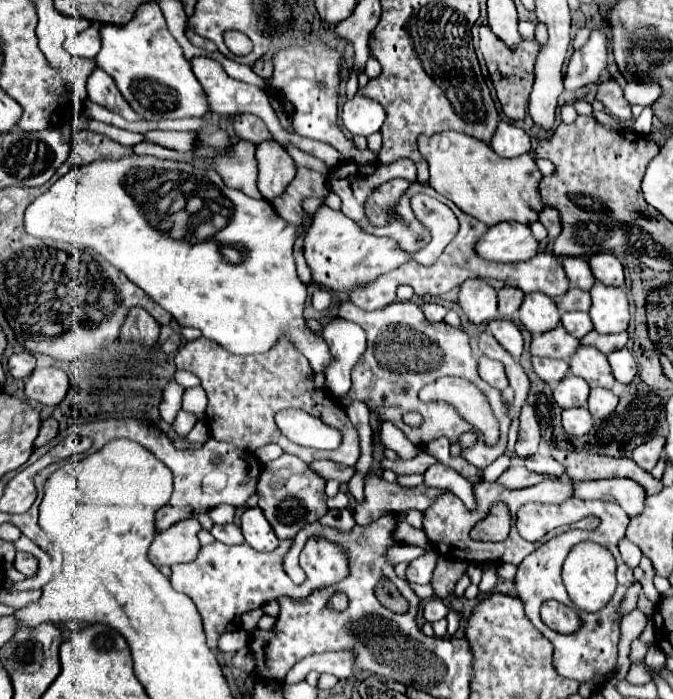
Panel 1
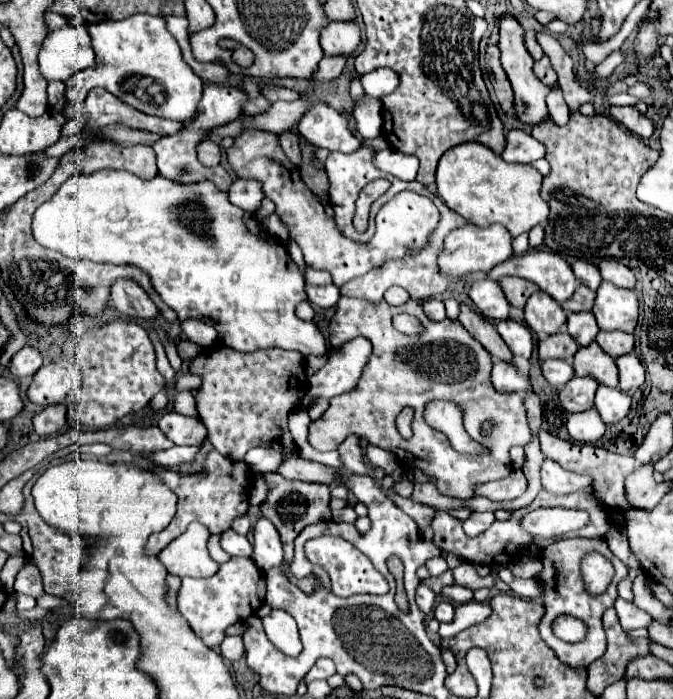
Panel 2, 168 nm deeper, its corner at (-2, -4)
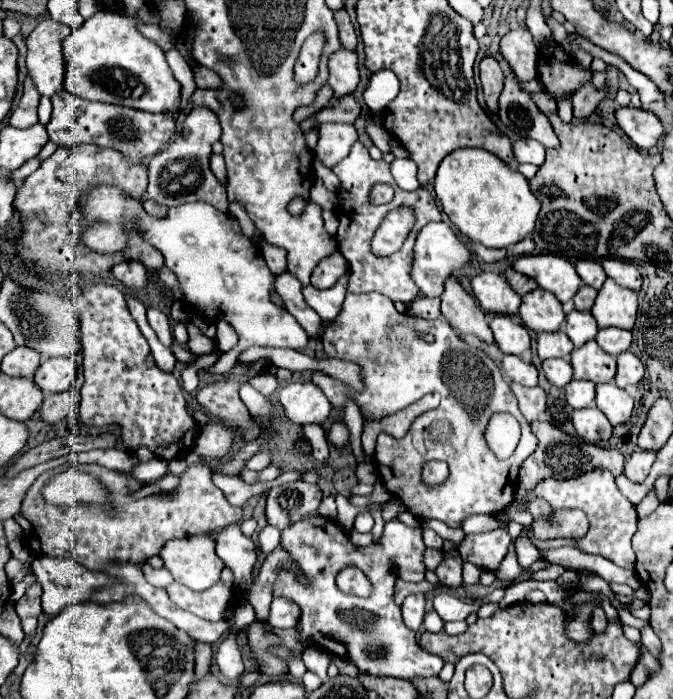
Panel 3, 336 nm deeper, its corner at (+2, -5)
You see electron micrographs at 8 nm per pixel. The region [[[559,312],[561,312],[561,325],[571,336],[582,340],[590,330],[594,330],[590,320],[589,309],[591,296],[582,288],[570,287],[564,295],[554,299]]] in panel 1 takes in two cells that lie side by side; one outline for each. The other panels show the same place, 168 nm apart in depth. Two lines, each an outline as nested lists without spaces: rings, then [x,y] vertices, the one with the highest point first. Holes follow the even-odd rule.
[[[570,287],[564,295],[554,299],[561,314],[567,312],[589,312],[591,307],[591,296],[589,292],[582,291],[582,288]]]
[[[567,312],[561,314],[561,325],[571,336],[582,340],[590,330],[594,330],[589,312]]]

